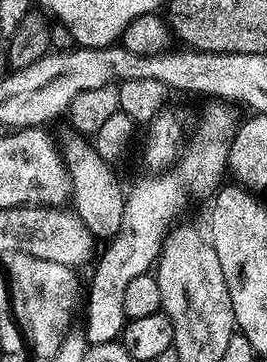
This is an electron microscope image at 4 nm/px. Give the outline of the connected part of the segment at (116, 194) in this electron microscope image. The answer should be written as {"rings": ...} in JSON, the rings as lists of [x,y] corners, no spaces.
{"rings":[[[78,132],[71,133],[63,142],[63,157],[65,166],[69,169],[69,180],[71,183],[71,200],[74,201],[75,212],[83,220],[90,231],[100,239],[112,239],[114,234],[121,231],[123,220],[123,208],[125,207],[126,191],[121,190],[121,182],[112,165],[104,161],[96,150],[94,143],[86,135]]]}

